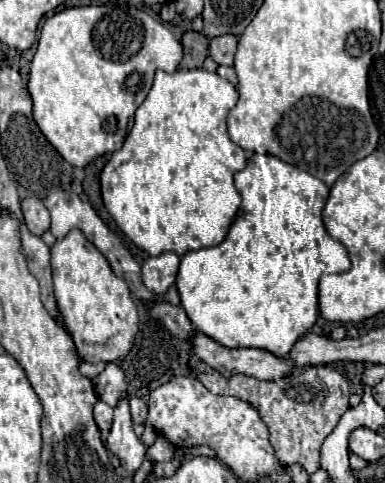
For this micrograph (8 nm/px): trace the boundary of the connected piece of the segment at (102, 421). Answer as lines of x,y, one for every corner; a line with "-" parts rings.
99,400
95,404
95,412
93,414
95,414
95,422
97,422
99,430
101,430
101,436
107,438
109,428
111,428
111,422
113,422
113,408
109,404
105,404
105,402

